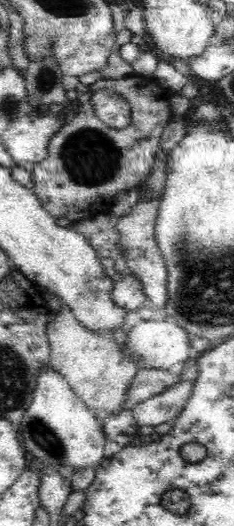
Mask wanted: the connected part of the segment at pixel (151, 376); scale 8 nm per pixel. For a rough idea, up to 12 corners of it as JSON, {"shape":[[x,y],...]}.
{"shape":[[139,369],[125,409],[160,394],[180,380],[166,370]]}

